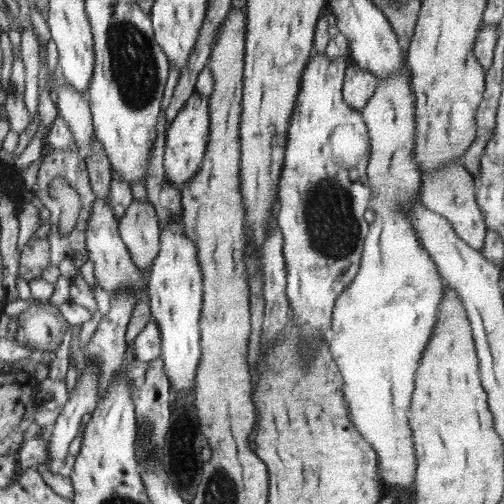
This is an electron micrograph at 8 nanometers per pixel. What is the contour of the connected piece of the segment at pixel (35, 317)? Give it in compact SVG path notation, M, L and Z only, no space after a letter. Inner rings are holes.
M34 299L34 304L19 314L13 340L28 351L53 353L58 351L70 326L56 305Z

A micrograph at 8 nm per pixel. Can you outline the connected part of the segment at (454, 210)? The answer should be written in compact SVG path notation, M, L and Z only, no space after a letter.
M462 160L452 162L444 170L434 170L434 172L421 174L420 201L422 201L422 205L426 205L428 209L446 217L452 223L456 234L474 250L480 251L484 248L487 230L482 209L476 202L476 191L476 180L464 168Z

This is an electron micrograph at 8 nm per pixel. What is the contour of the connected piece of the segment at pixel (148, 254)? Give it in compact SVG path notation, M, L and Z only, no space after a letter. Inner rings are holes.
M133 198L120 219L119 235L128 247L134 264L150 272L152 262L160 252L158 216L150 200Z

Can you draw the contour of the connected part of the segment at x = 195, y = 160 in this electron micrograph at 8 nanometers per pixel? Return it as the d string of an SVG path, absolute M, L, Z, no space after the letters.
M194 90L194 94L186 100L184 108L176 114L175 120L172 120L165 132L164 168L166 178L174 188L182 191L202 168L202 160L211 138L209 128L209 101Z

